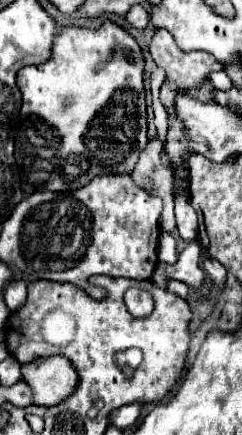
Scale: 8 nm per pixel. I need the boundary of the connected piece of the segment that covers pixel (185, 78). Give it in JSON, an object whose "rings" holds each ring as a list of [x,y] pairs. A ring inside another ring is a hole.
{"rings":[[[157,28],[157,30],[155,30],[155,34],[153,34],[151,42],[149,42],[149,52],[151,52],[155,64],[157,64],[159,68],[163,68],[165,74],[167,74],[167,78],[165,78],[165,82],[163,82],[163,86],[161,86],[161,104],[165,106],[165,110],[167,110],[167,114],[169,114],[169,122],[175,122],[175,120],[177,120],[175,98],[181,96],[181,94],[187,94],[187,92],[193,90],[195,86],[203,84],[203,82],[209,78],[209,74],[221,70],[221,66],[219,66],[219,62],[217,62],[211,54],[207,54],[207,52],[183,52],[183,50],[179,50],[179,48],[175,46],[175,40],[171,38],[171,34],[169,34],[167,30],[163,30],[163,28]]]}

